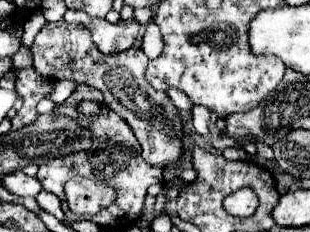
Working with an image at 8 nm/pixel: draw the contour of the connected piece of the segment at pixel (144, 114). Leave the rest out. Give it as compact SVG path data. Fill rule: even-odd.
M65 20L57 24L45 24L33 42L33 68L47 78L69 78L73 82L85 82L99 88L105 96L103 104L99 102L83 102L77 106L77 112L83 116L97 118L101 110L113 110L133 128L139 144L143 160L151 166L173 168L183 156L183 140L185 140L185 120L181 112L175 108L171 98L165 92L153 90L153 86L145 80L147 56L141 46L127 48L117 54L103 54L93 40L89 38L89 30L81 24L67 24Z

